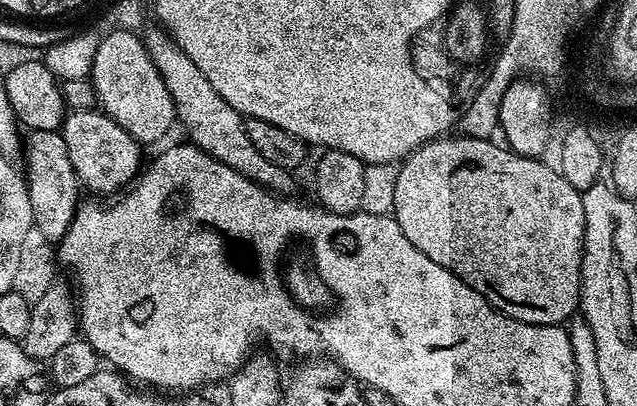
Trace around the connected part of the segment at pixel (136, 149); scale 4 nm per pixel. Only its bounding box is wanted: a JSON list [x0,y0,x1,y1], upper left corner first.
[60,110,141,194]

